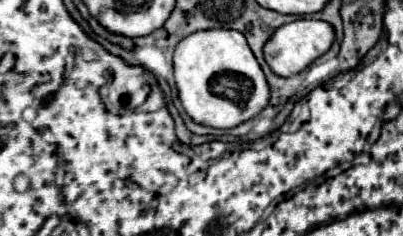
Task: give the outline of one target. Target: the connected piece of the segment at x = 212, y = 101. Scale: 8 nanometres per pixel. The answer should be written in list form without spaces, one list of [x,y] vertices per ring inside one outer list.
[[[209,29],[189,35],[175,47],[173,69],[181,105],[195,123],[229,129],[257,117],[269,103],[265,75],[239,31]]]

